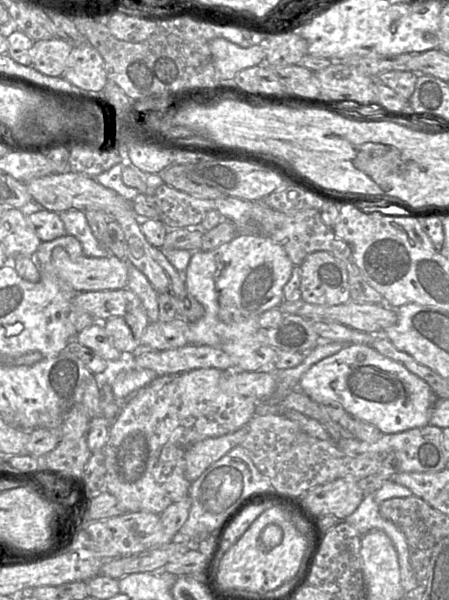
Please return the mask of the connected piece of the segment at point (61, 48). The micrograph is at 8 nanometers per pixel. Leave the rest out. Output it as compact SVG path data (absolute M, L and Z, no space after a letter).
M59 37L35 41L32 47L32 66L47 76L62 77L72 46Z

